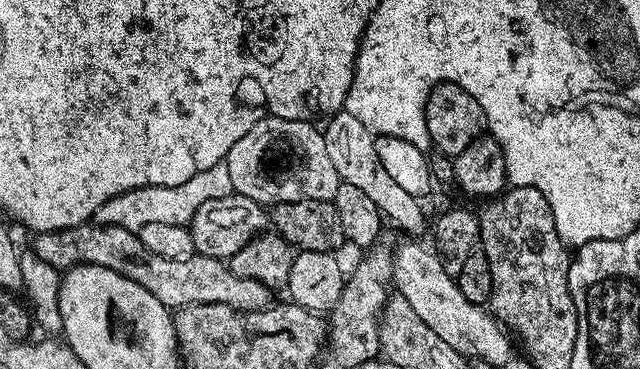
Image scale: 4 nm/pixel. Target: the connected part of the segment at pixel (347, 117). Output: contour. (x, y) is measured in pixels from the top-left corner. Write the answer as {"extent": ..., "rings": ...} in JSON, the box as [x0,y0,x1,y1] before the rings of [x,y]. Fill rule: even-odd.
{"extent":[322,108,429,236],"rings":[[[344,108],[330,115],[330,117],[326,119],[325,125],[322,127],[322,131],[323,139],[325,140],[325,152],[329,152],[329,160],[333,160],[333,168],[337,168],[337,172],[339,173],[339,177],[342,179],[342,181],[348,182],[349,184],[354,184],[356,188],[361,188],[361,192],[366,192],[367,195],[369,195],[372,200],[375,201],[377,208],[379,211],[381,211],[381,213],[383,213],[384,219],[386,219],[388,223],[396,222],[396,224],[399,225],[405,233],[407,233],[404,235],[419,236],[419,233],[421,233],[426,226],[428,229],[429,222],[426,222],[426,220],[423,219],[423,210],[421,207],[419,207],[419,205],[421,205],[420,199],[413,197],[409,192],[405,192],[405,188],[400,188],[400,186],[393,181],[393,176],[389,176],[389,172],[385,172],[385,164],[381,164],[381,160],[377,156],[377,148],[375,147],[376,135],[372,134],[369,128],[365,128],[365,124],[361,124],[361,120],[357,120],[357,116],[353,116],[350,112],[348,112],[348,110],[346,110],[346,108]]]}

